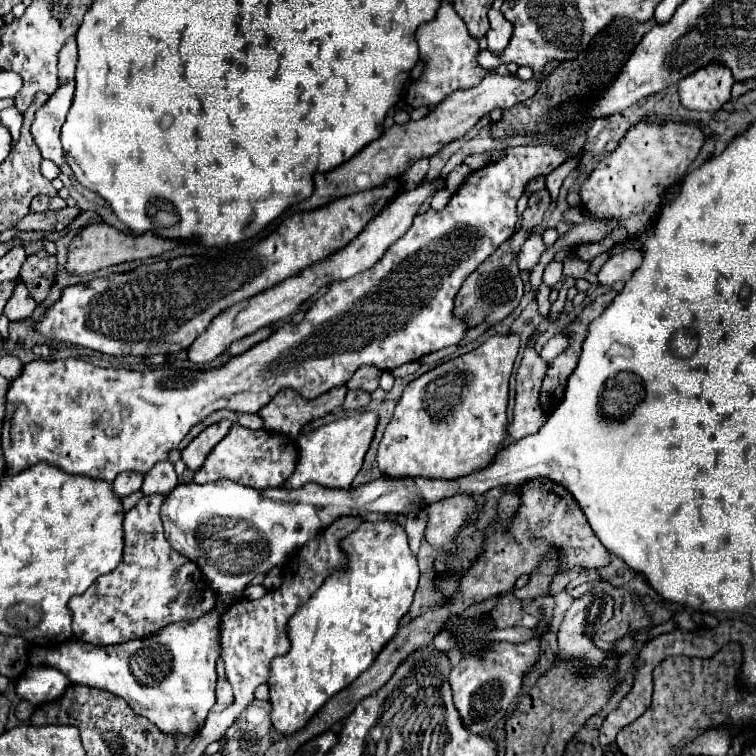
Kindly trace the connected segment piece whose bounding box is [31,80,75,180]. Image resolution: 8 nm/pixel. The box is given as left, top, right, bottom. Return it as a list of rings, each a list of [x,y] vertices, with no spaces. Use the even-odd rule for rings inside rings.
[[[73,80],[65,82],[63,86],[59,86],[57,92],[37,110],[35,122],[31,126],[31,134],[35,138],[35,144],[41,150],[43,158],[55,162],[61,168],[61,172],[69,176],[69,180],[73,180],[73,172],[65,164],[59,132],[61,132],[61,126],[63,126],[63,122],[67,118],[67,112],[71,108],[73,90],[75,90],[75,82]]]

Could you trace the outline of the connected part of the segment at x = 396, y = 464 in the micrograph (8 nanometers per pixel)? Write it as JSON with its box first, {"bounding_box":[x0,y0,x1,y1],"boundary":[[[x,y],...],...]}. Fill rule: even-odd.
{"bounding_box":[377,336,519,480],"boundary":[[[491,336],[469,354],[409,382],[377,448],[377,466],[391,478],[457,480],[487,468],[509,444],[509,378],[519,350],[519,336]]]}

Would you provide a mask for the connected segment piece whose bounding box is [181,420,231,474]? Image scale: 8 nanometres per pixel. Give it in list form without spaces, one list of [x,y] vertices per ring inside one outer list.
[[[221,420],[217,424],[211,424],[185,450],[181,450],[181,458],[183,458],[183,462],[191,474],[203,466],[209,452],[225,438],[229,428],[231,428],[229,420]]]

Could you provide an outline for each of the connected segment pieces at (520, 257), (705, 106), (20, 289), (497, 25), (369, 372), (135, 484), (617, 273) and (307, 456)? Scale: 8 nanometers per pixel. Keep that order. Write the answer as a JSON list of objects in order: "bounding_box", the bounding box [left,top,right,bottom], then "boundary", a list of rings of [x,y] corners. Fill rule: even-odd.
[{"bounding_box":[517,232,547,272],"boundary":[[[533,232],[527,242],[523,244],[521,252],[517,254],[517,264],[519,264],[519,270],[525,270],[525,272],[533,272],[533,268],[539,264],[541,260],[541,254],[547,252],[547,246],[543,244],[541,240],[541,234]]]},{"bounding_box":[677,64,735,112],"boundary":[[[709,64],[677,84],[681,104],[687,110],[717,112],[723,108],[725,102],[731,100],[733,82],[735,80],[725,66]]]},{"bounding_box":[5,280,35,320],"boundary":[[[19,280],[13,288],[13,294],[11,294],[11,300],[7,300],[7,306],[5,306],[5,316],[9,320],[23,320],[23,318],[29,318],[35,310],[35,300],[31,300],[31,294],[27,292],[25,284]]]},{"bounding_box":[487,8,511,54],"boundary":[[[493,8],[489,10],[489,22],[491,22],[491,28],[487,32],[489,50],[501,54],[511,40],[511,22],[501,14],[501,10],[493,10]]]},{"bounding_box":[347,366,381,392],"boundary":[[[361,366],[353,376],[351,380],[347,382],[347,388],[361,388],[361,390],[367,390],[367,392],[373,392],[379,388],[379,378],[381,378],[381,370],[375,368],[375,366]]]},{"bounding_box":[113,472,143,498],"boundary":[[[123,472],[115,478],[113,482],[113,492],[117,498],[125,498],[133,492],[137,492],[141,488],[141,482],[143,482],[143,476],[141,474],[135,474],[135,472]]]},{"bounding_box":[597,248,643,284],"boundary":[[[627,248],[621,254],[611,256],[605,266],[601,268],[601,272],[597,274],[601,284],[613,284],[617,280],[623,280],[627,276],[631,276],[639,264],[643,262],[643,250],[641,248]]]},{"bounding_box":[283,412,377,488],"boundary":[[[363,412],[357,418],[343,418],[329,422],[321,428],[317,428],[311,434],[305,434],[299,438],[299,460],[293,476],[289,476],[283,482],[283,488],[301,488],[303,484],[315,482],[325,488],[351,488],[353,478],[361,470],[363,456],[369,450],[373,432],[377,424],[377,414]]]}]

